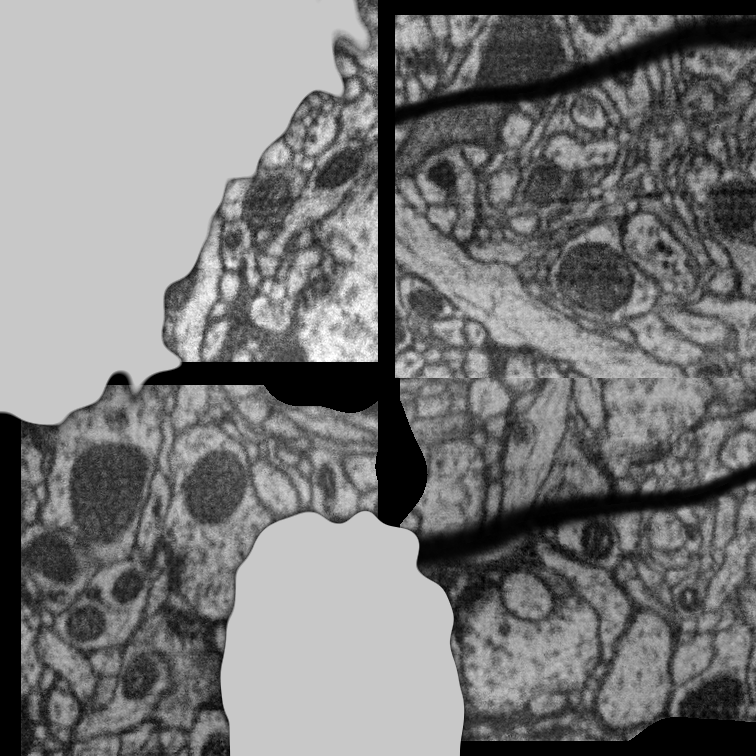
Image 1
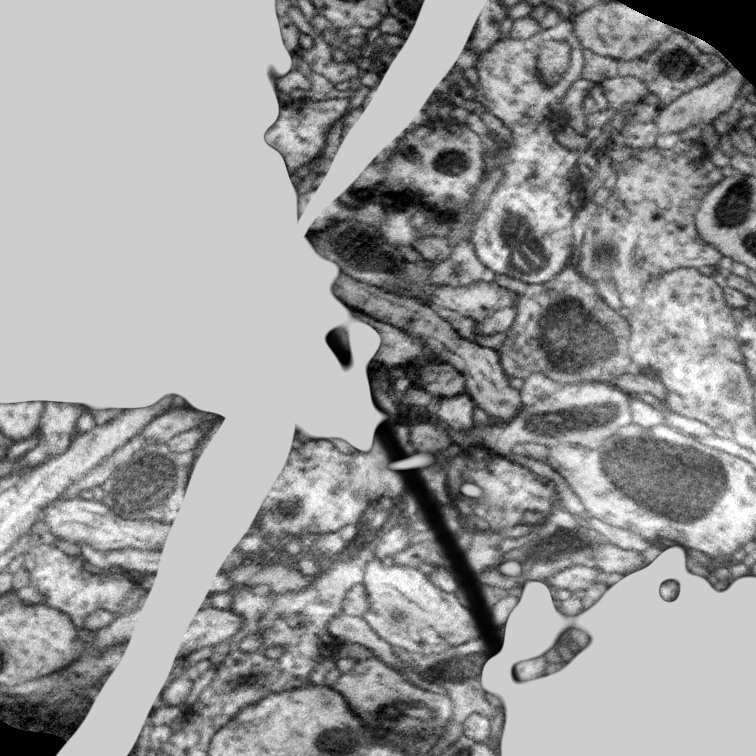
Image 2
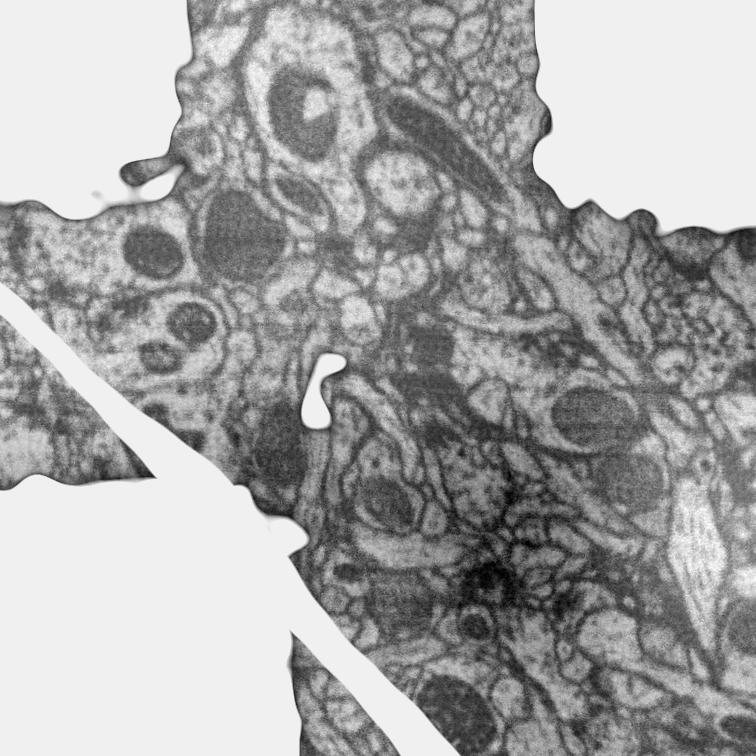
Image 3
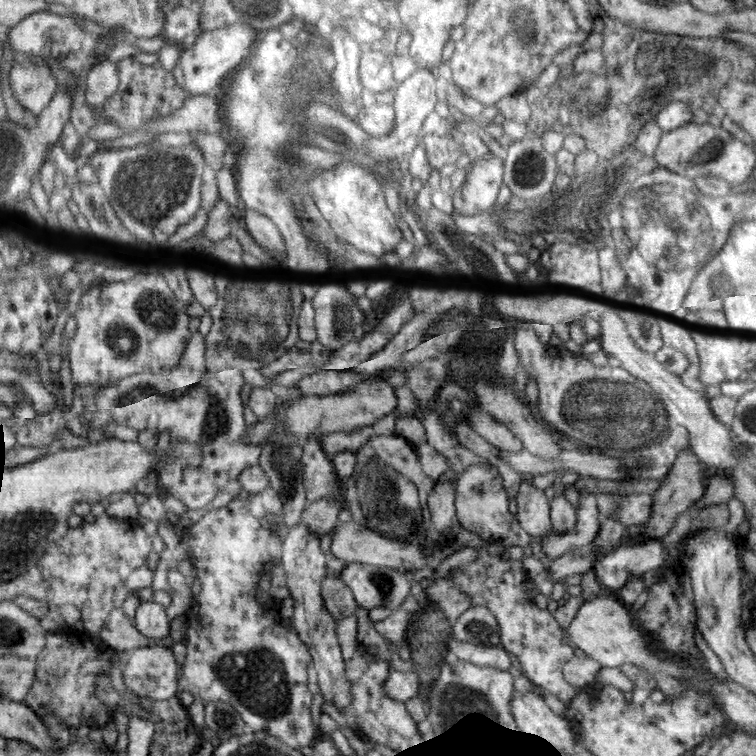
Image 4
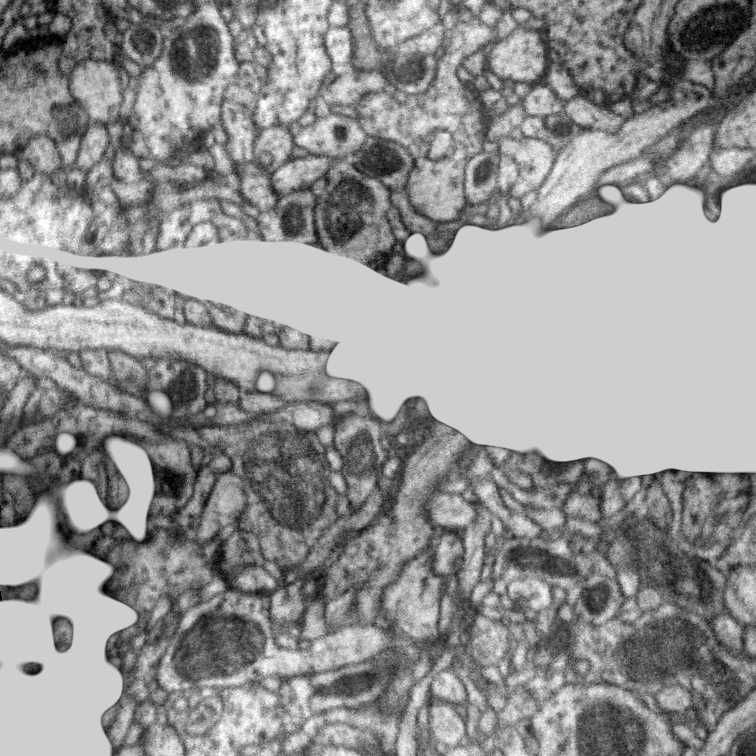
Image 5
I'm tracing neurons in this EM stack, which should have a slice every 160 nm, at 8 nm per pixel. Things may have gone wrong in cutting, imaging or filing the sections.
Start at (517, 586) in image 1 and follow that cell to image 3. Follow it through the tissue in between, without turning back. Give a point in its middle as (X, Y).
(610, 638)

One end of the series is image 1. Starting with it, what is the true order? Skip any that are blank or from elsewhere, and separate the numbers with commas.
1, 2, 3, 4, 5

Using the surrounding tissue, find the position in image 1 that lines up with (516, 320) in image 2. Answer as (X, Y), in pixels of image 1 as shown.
(158, 716)

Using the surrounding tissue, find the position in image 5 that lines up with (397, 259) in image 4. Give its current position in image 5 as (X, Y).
(442, 544)

